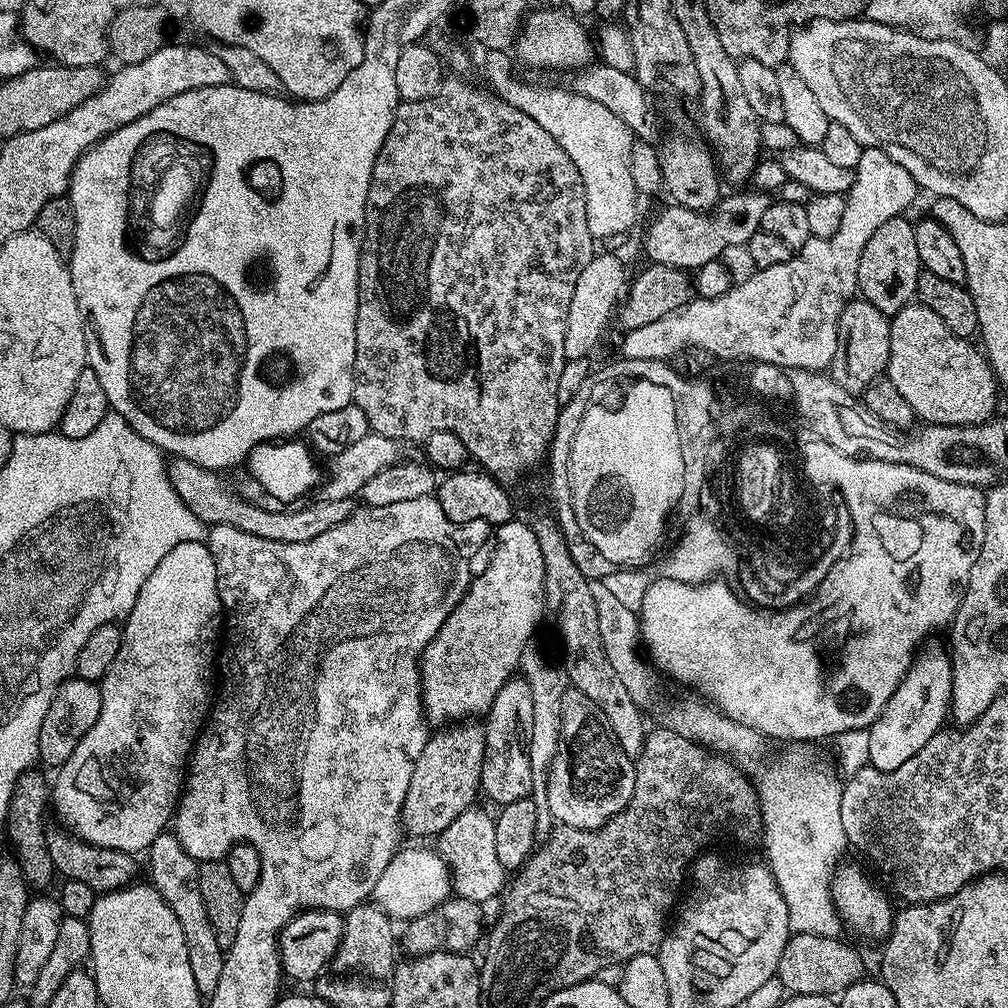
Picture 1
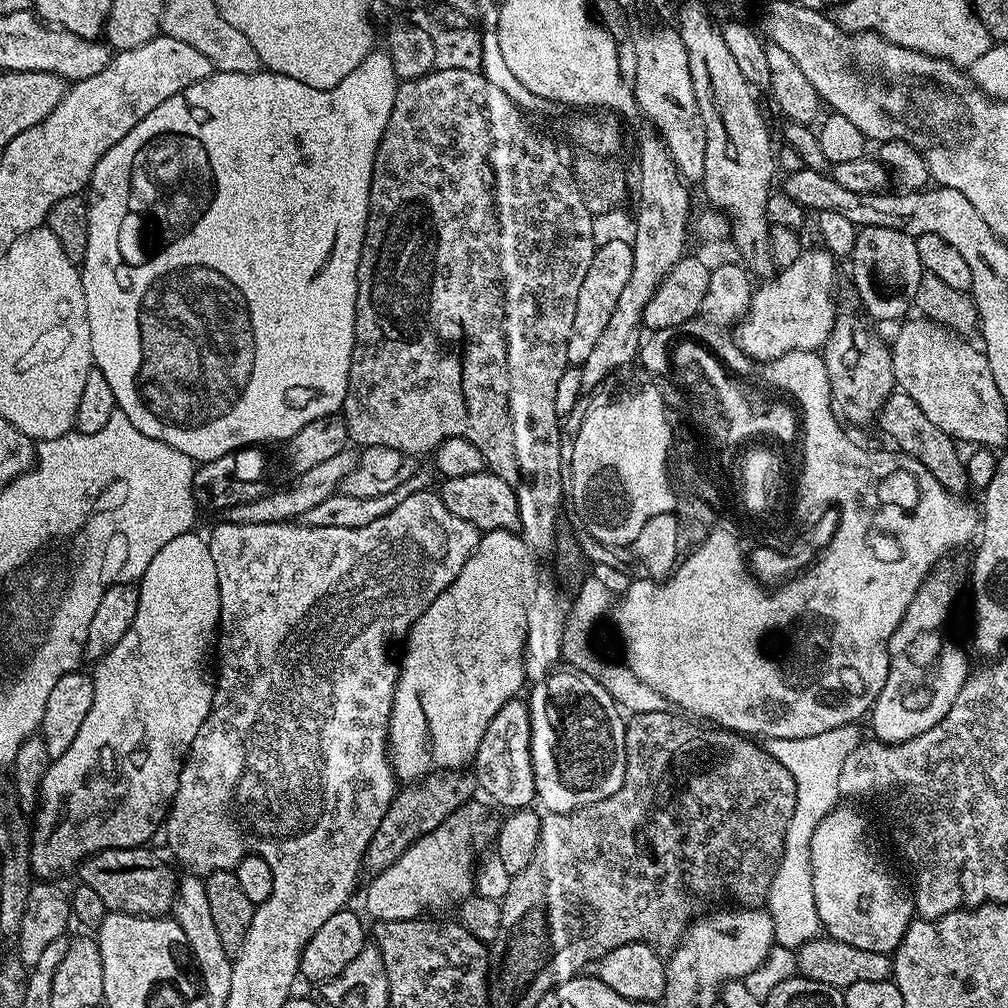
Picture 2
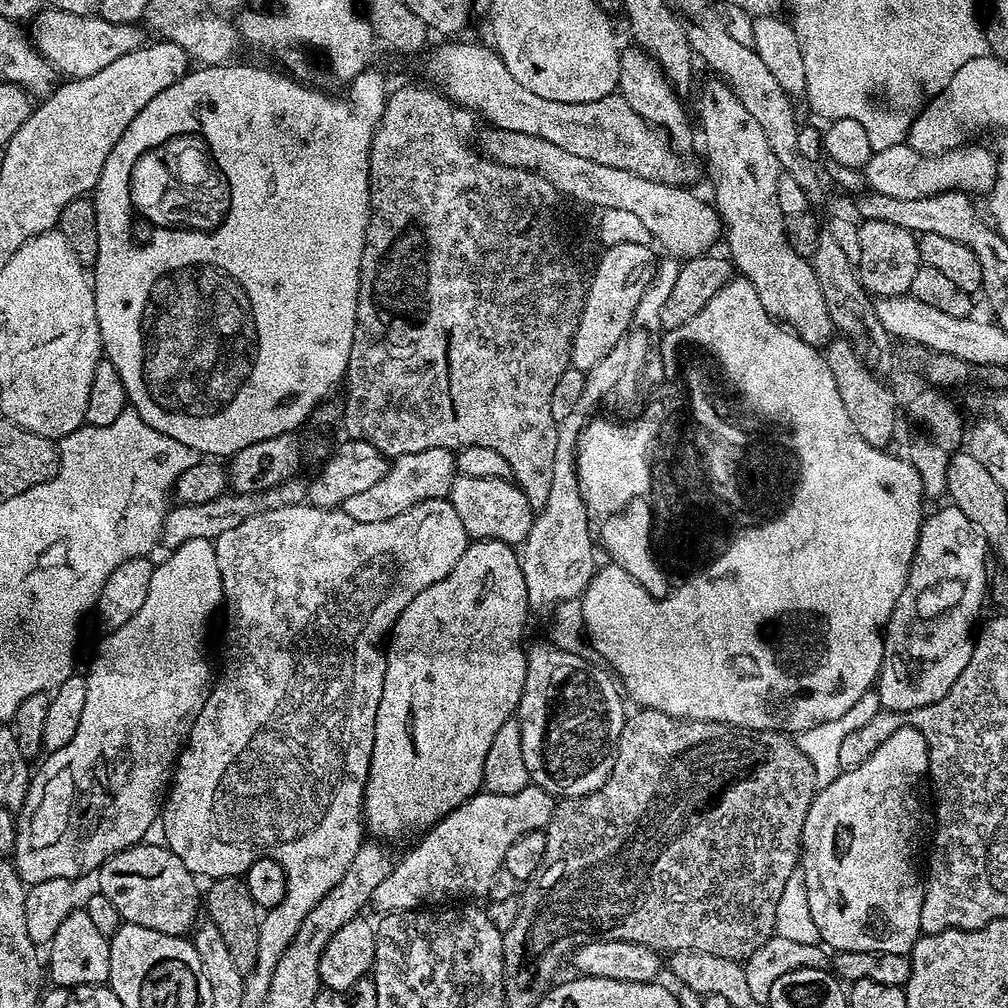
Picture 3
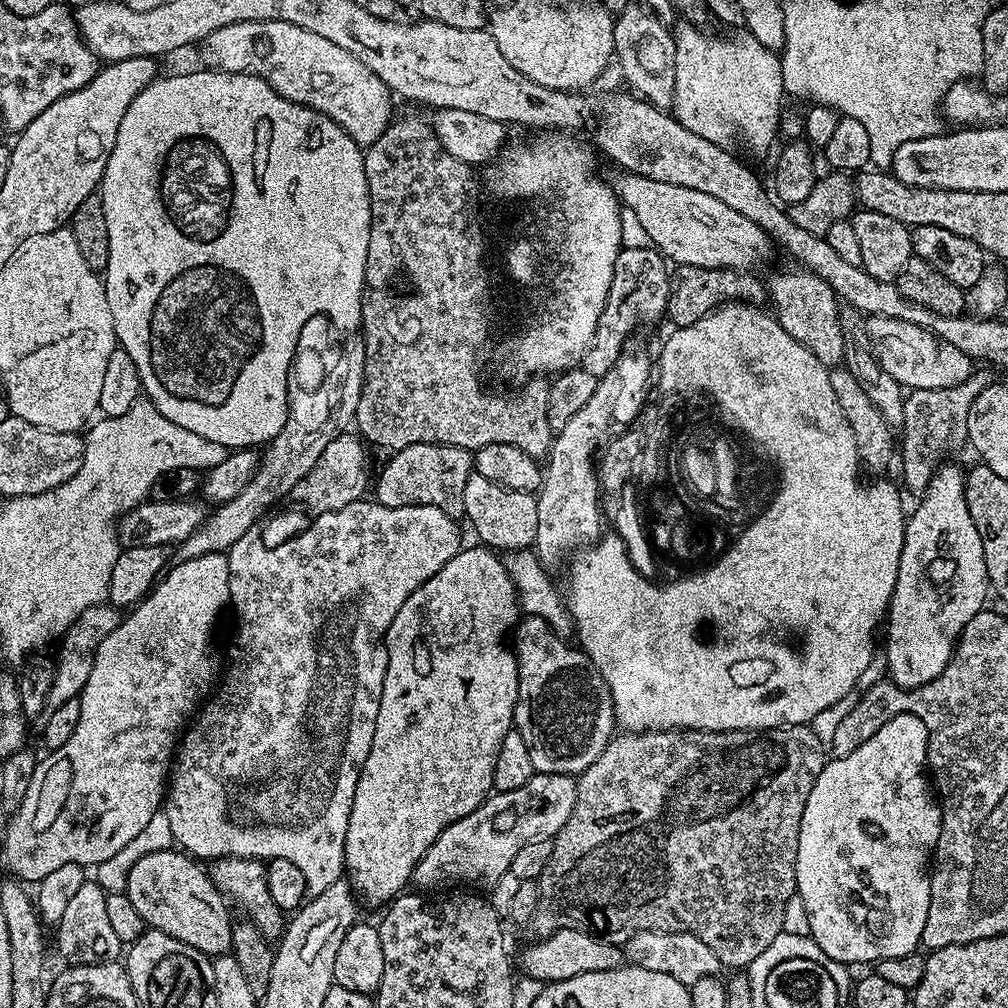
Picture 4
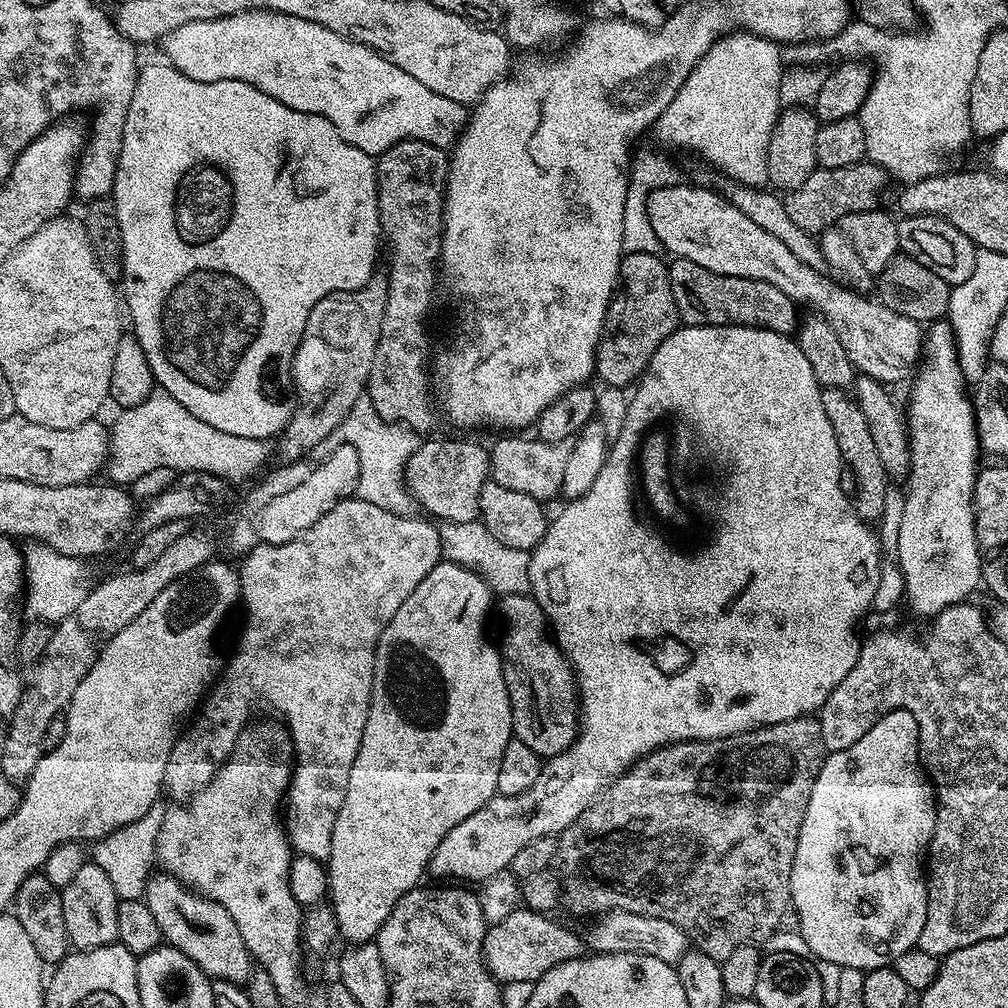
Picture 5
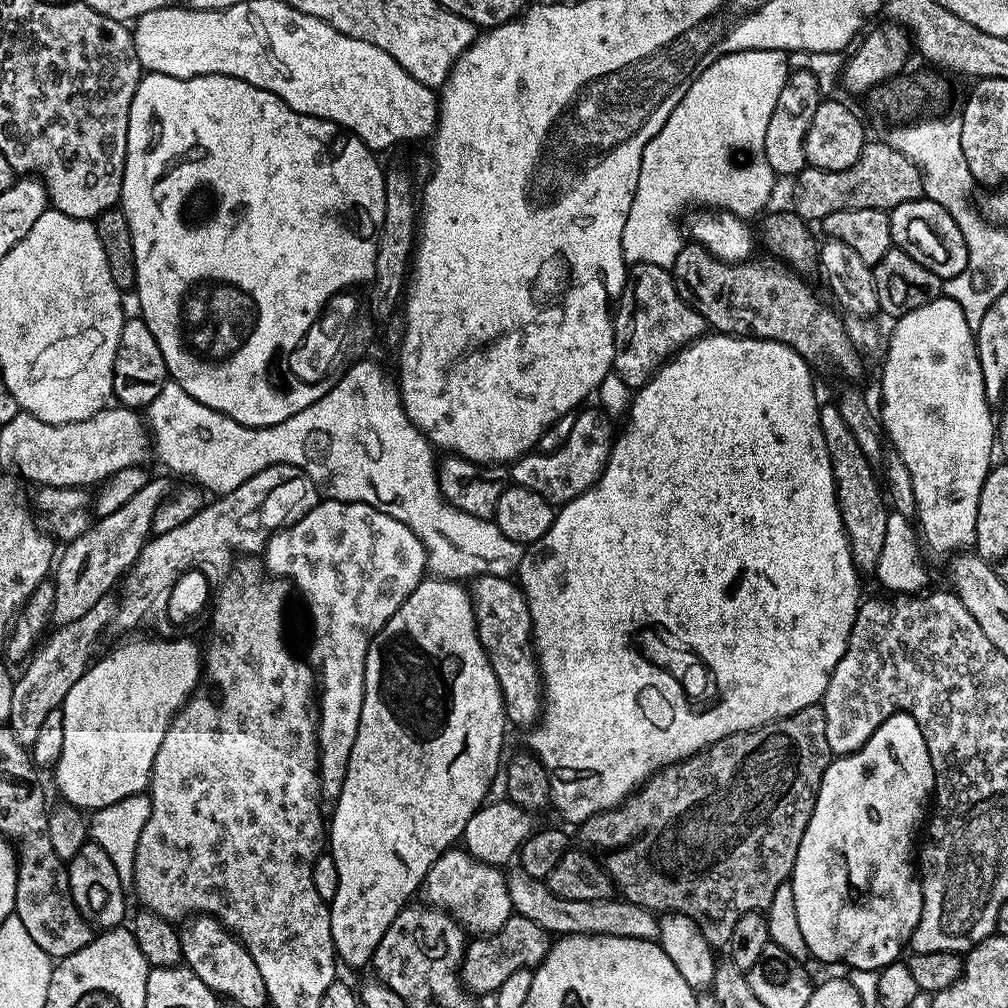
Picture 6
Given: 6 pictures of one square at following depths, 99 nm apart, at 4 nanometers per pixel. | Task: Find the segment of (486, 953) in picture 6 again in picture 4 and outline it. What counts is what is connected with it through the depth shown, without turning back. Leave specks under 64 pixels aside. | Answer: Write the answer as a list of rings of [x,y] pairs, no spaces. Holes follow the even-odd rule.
[[[558,930],[551,936],[540,936],[533,944],[528,944],[520,952],[520,964],[530,978],[555,982],[574,978],[578,974],[597,972],[598,970],[614,970],[626,964],[624,949],[615,939],[605,938],[599,934],[582,930]]]

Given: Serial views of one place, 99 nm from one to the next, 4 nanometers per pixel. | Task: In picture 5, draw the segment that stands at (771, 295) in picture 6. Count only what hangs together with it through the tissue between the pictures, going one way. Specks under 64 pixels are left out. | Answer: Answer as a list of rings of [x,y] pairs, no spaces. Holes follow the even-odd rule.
[[[679,258],[668,264],[670,290],[674,294],[676,309],[685,325],[694,324],[745,324],[751,328],[765,328],[792,334],[798,328],[798,306],[778,286],[750,278],[723,276]]]

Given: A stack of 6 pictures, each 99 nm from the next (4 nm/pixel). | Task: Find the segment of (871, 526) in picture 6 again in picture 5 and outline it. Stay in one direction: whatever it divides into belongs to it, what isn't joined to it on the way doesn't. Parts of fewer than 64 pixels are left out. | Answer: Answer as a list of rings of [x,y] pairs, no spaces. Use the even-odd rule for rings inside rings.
[[[821,388],[822,406],[826,409],[826,416],[834,426],[834,438],[838,438],[838,450],[845,469],[852,471],[856,479],[856,496],[854,492],[854,507],[856,513],[865,522],[879,521],[883,514],[886,490],[890,485],[886,470],[883,469],[881,459],[878,458],[877,447],[874,446],[873,435],[866,424],[866,417],[856,404],[855,399],[842,388]]]

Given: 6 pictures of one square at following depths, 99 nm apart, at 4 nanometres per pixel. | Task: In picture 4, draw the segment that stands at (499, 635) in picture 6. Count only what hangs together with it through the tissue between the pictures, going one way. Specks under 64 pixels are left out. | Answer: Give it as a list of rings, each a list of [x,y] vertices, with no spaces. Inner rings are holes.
[[[525,615],[514,629],[514,651],[518,666],[518,698],[516,699],[515,731],[522,734],[526,750],[530,750],[533,773],[562,774],[579,777],[606,750],[617,731],[616,711],[612,695],[588,655],[579,647],[568,648],[569,641],[558,635],[545,620]]]

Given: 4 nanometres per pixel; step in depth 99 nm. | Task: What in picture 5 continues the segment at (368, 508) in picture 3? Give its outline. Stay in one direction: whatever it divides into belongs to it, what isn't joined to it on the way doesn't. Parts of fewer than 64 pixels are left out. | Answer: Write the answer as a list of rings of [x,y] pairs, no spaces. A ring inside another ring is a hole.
[[[428,440],[417,443],[416,453],[408,460],[404,471],[404,483],[412,493],[413,501],[417,505],[424,504],[431,517],[437,521],[457,524],[480,519],[480,495],[482,488],[490,482],[489,449],[475,444],[472,440]]]

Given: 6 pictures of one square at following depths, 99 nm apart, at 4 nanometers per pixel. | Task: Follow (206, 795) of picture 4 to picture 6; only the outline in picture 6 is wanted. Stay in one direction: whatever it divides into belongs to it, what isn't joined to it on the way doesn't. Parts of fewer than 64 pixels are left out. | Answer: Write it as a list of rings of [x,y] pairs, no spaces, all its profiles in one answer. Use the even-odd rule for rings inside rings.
[[[324,498],[301,520],[269,536],[262,549],[262,563],[273,577],[289,581],[295,591],[297,588],[308,607],[308,620],[312,623],[310,660],[318,673],[319,688],[316,737],[320,743],[320,794],[325,801],[332,802],[342,790],[350,750],[354,750],[354,738],[358,738],[368,647],[382,626],[390,622],[394,610],[425,579],[428,555],[418,534],[410,526],[402,526],[398,518],[390,518],[390,514],[382,514],[382,510],[369,504]]]

